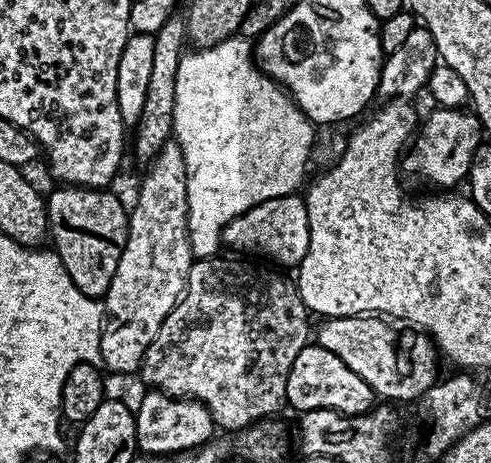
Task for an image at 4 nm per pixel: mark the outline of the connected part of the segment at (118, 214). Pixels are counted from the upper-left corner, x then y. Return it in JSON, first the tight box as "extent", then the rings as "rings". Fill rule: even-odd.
{"extent":[46,185,130,300],"rings":[[[58,185],[55,188],[46,199],[46,221],[49,238],[54,238],[53,250],[57,251],[63,272],[72,277],[76,289],[84,293],[88,299],[101,300],[116,273],[116,265],[120,265],[120,253],[124,253],[124,245],[128,241],[130,217],[127,204],[122,204],[110,189],[69,185]]]}

